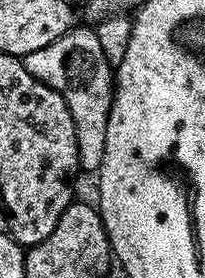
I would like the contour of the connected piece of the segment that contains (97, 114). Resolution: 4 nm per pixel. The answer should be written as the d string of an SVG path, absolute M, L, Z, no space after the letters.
M76 26L49 46L25 56L22 61L38 81L57 90L65 98L77 134L80 169L98 171L104 158L107 117L111 113L113 68L103 54L96 31Z

